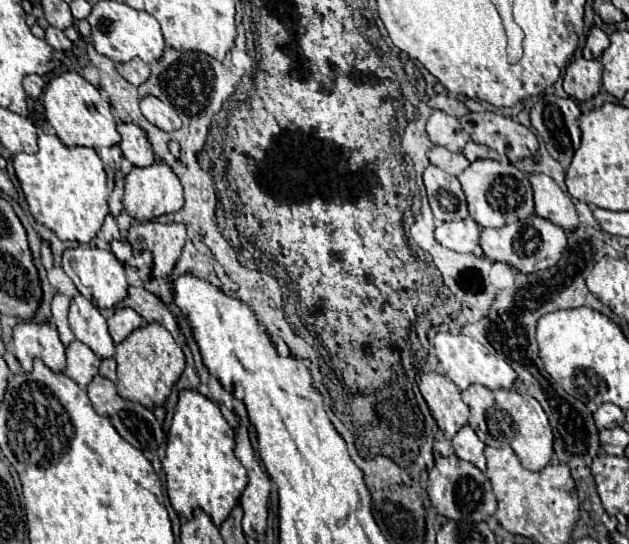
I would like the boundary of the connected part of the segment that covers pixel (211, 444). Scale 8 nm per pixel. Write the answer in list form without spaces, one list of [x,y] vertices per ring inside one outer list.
[[[182,391],[174,421],[168,433],[166,459],[162,461],[166,473],[166,489],[174,511],[186,519],[194,509],[204,509],[216,527],[224,523],[224,517],[238,505],[248,475],[244,465],[234,455],[234,431],[222,417],[220,409],[200,395],[198,391]]]

